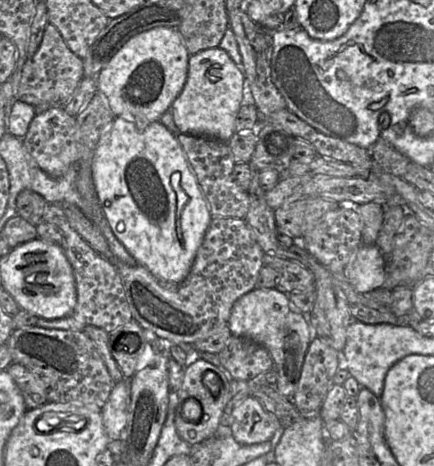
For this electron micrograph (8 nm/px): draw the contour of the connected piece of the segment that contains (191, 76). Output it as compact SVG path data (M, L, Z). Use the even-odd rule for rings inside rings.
M209 48L190 55L188 73L181 93L173 101L171 111L173 120L181 133L205 136L227 143L235 132L235 119L244 103L245 74L232 61L223 49Z

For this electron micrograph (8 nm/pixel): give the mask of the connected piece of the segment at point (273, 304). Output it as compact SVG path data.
M255 288L235 302L228 326L233 336L250 339L267 349L277 371L276 390L292 399L309 344L315 337L307 316L297 311L280 289Z

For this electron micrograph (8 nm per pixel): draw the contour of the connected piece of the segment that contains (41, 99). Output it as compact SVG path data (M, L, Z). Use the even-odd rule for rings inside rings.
M48 23L39 48L23 67L16 100L34 107L45 104L64 108L83 77L83 59L70 50L58 29Z

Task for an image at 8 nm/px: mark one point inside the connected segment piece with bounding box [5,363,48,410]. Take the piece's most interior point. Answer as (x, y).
(33, 392)

